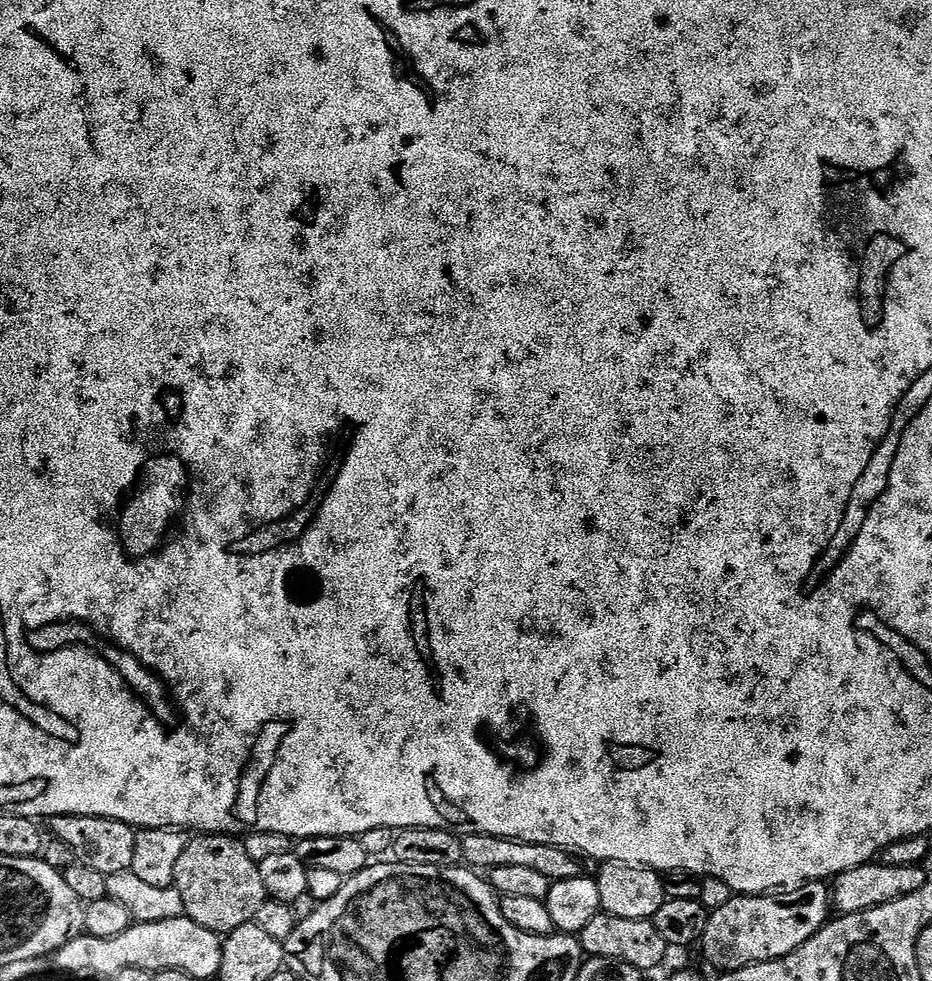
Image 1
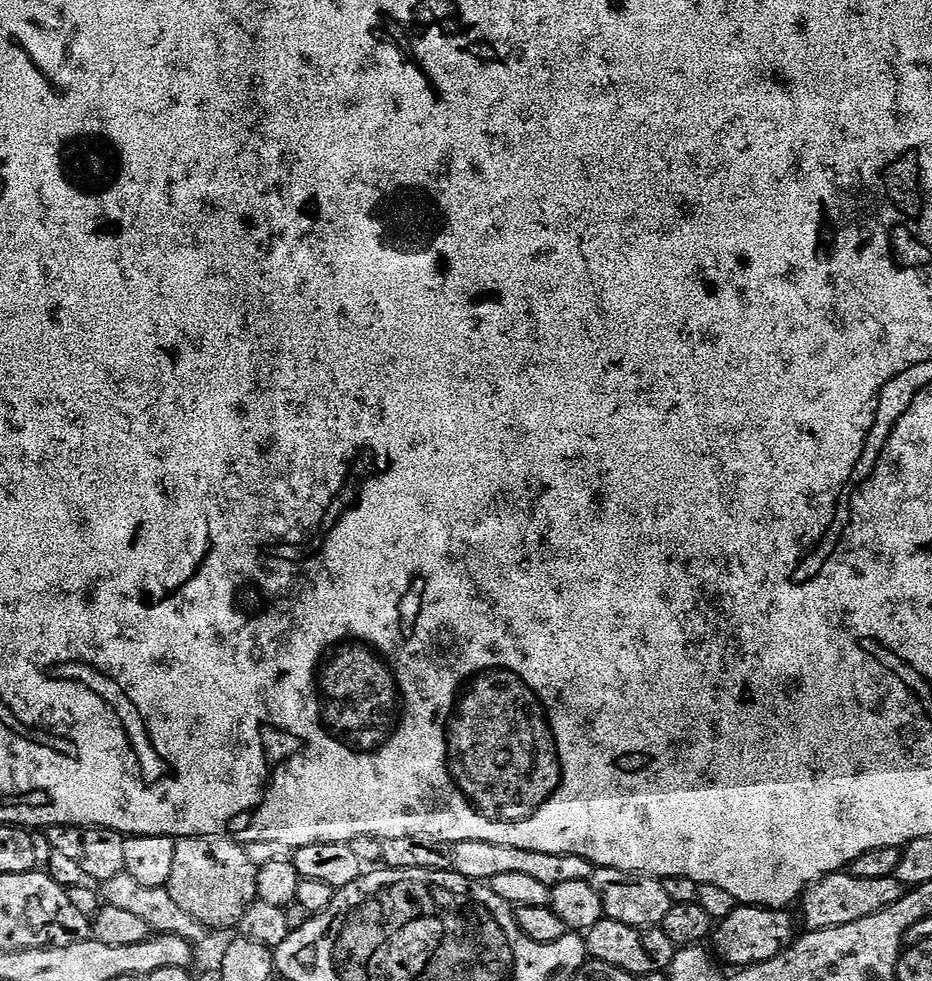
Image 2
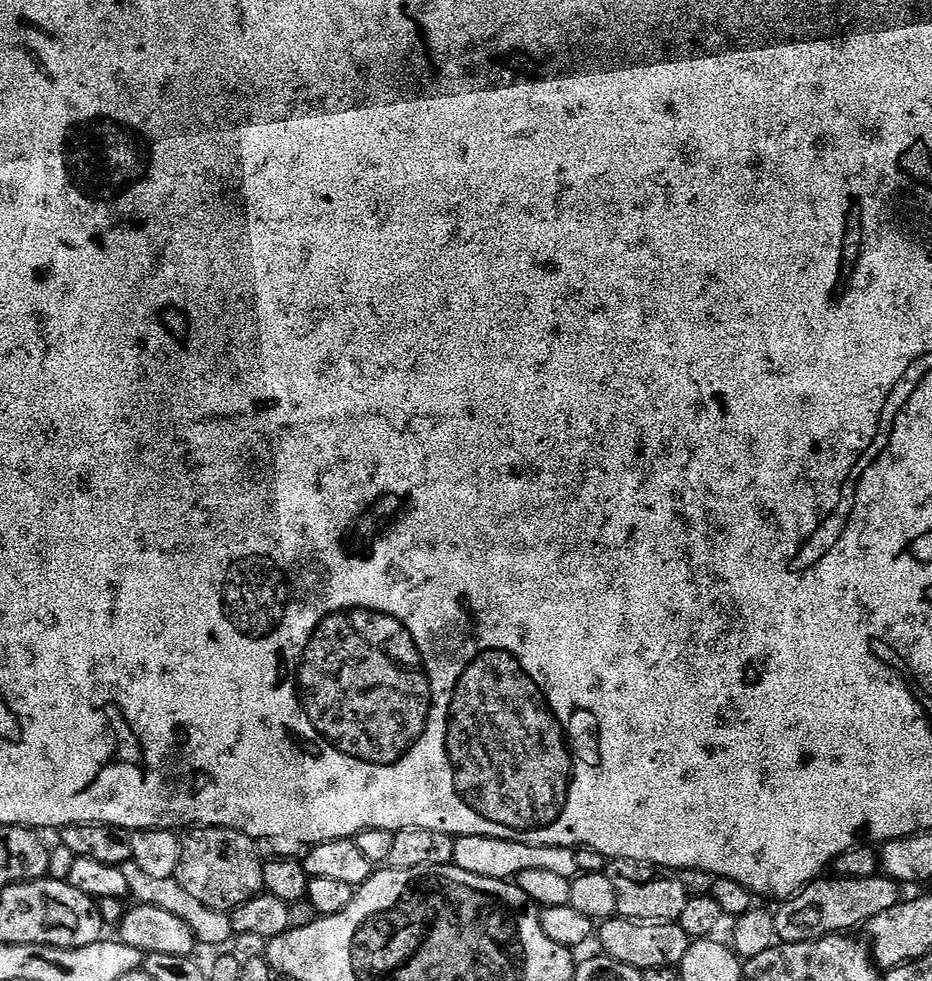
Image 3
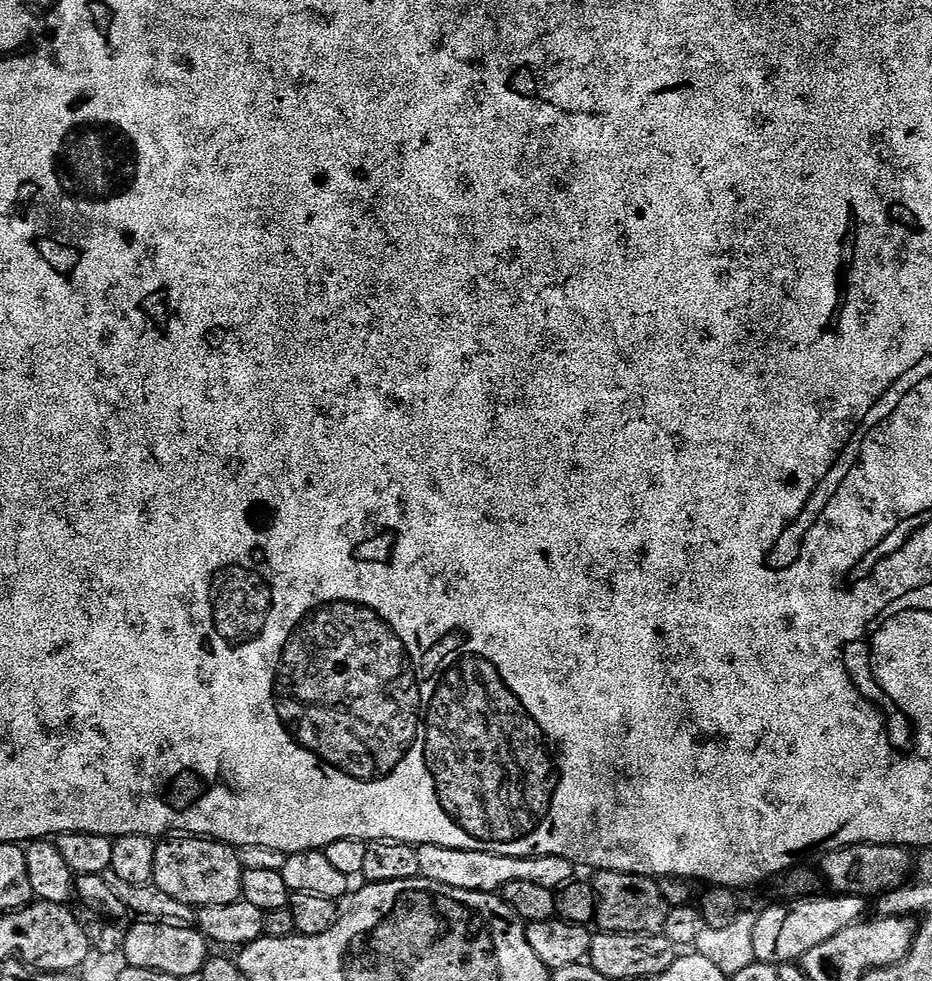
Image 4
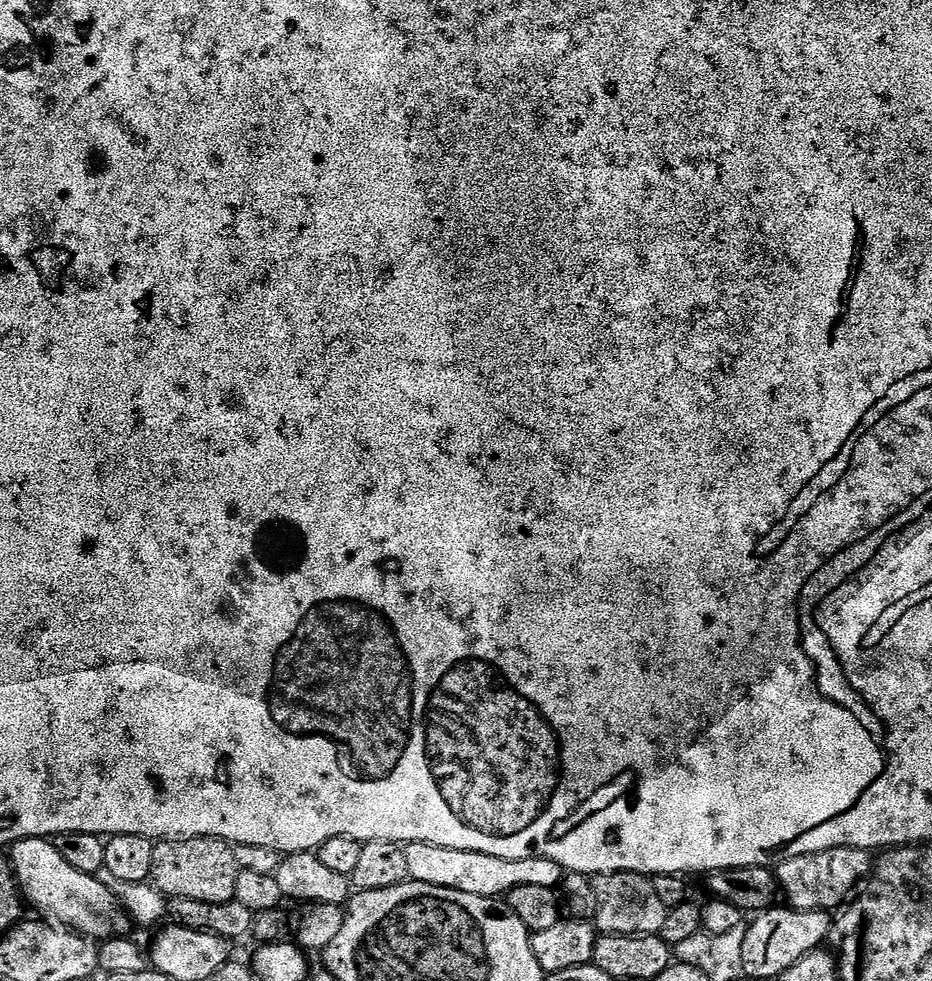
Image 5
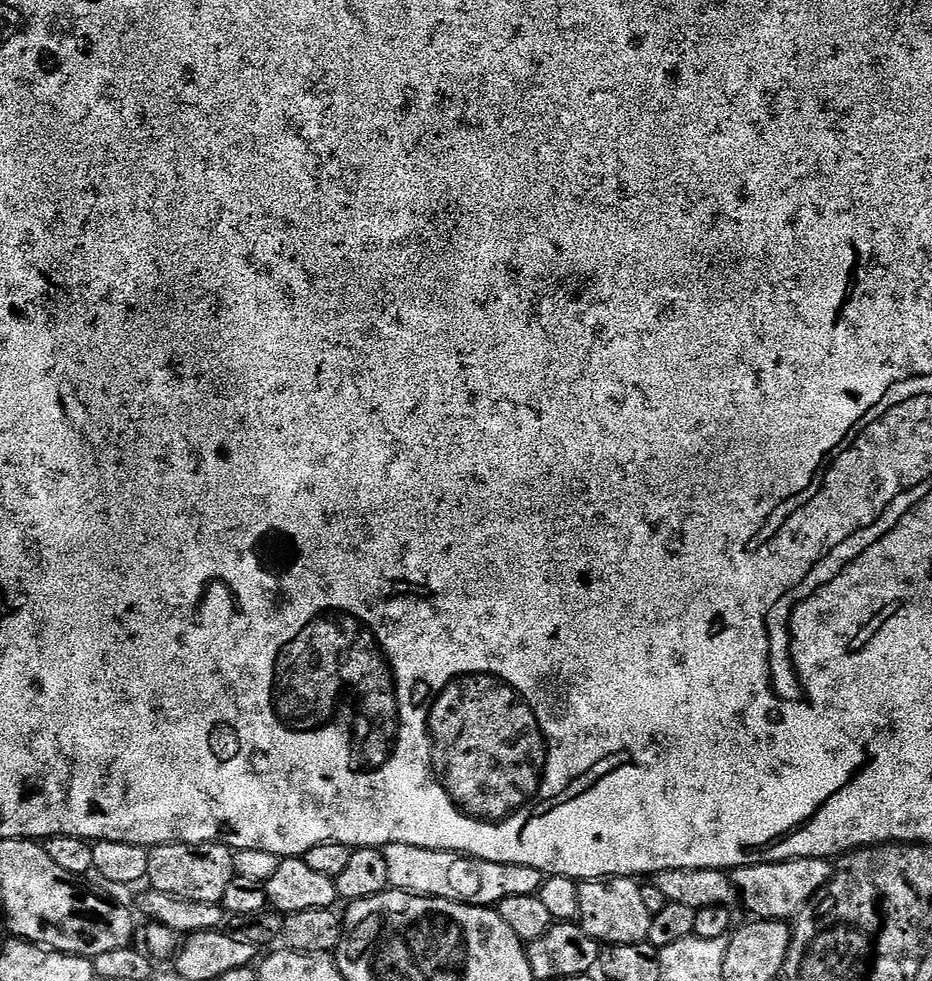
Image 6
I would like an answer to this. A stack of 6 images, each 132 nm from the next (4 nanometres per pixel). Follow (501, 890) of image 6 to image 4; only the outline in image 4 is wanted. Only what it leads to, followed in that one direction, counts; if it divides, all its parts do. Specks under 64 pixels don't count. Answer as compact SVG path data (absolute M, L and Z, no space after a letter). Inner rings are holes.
M421 844L416 853L423 879L442 882L442 886L454 886L458 890L496 894L506 886L506 882L534 882L537 886L560 890L574 880L572 861L557 856L499 856L493 852L475 852L437 844Z

